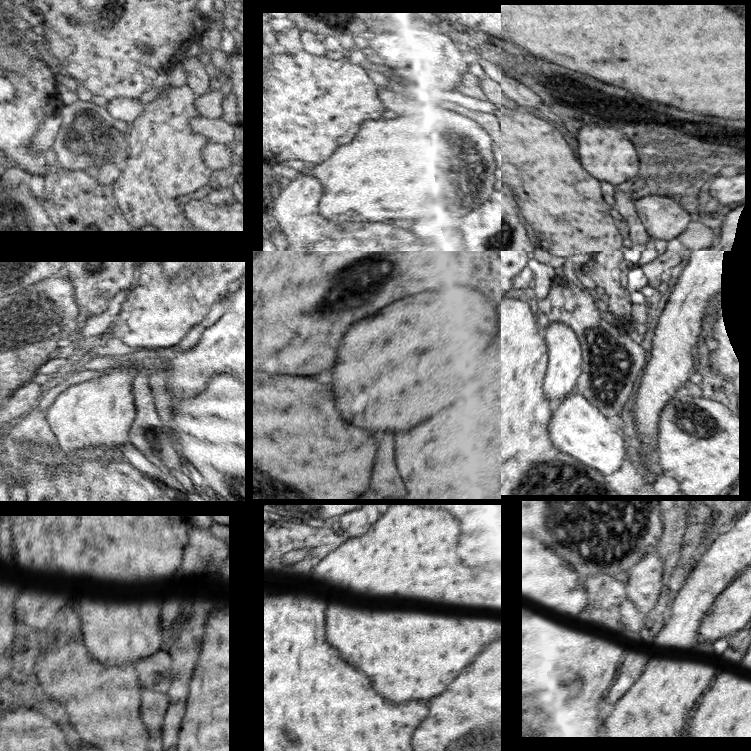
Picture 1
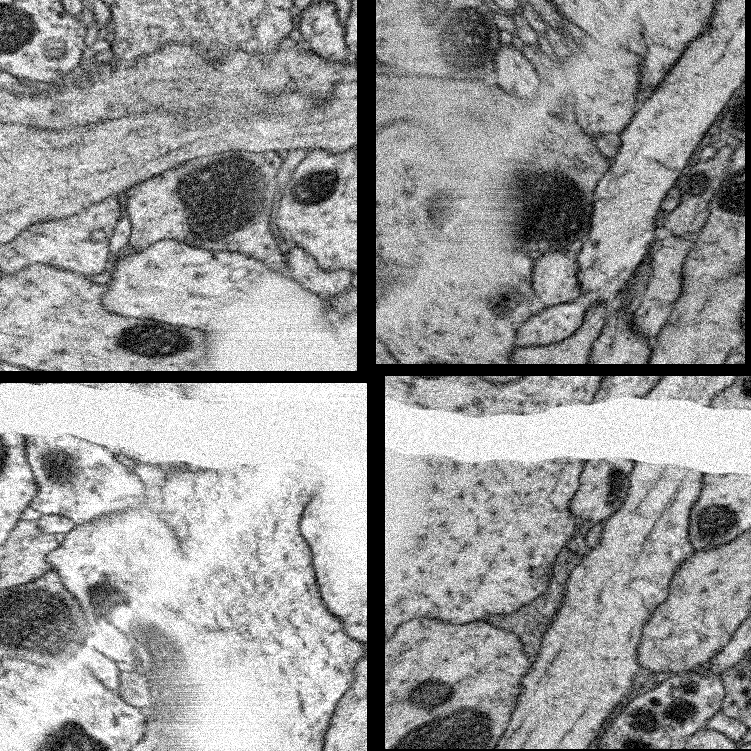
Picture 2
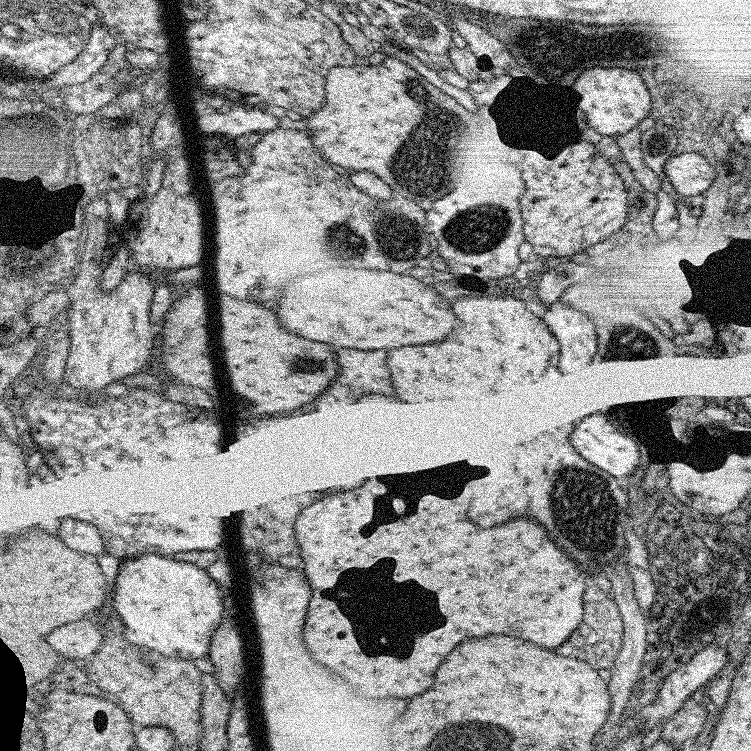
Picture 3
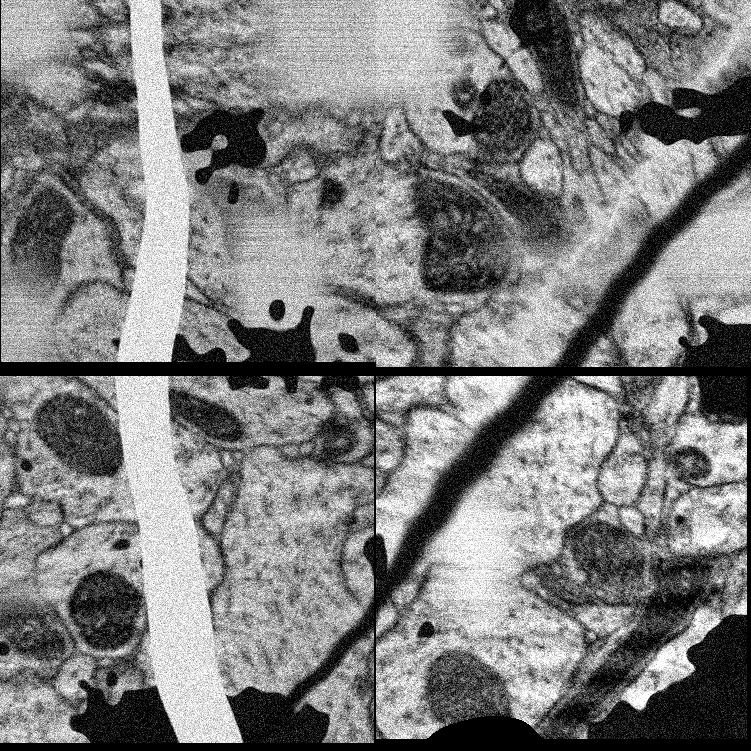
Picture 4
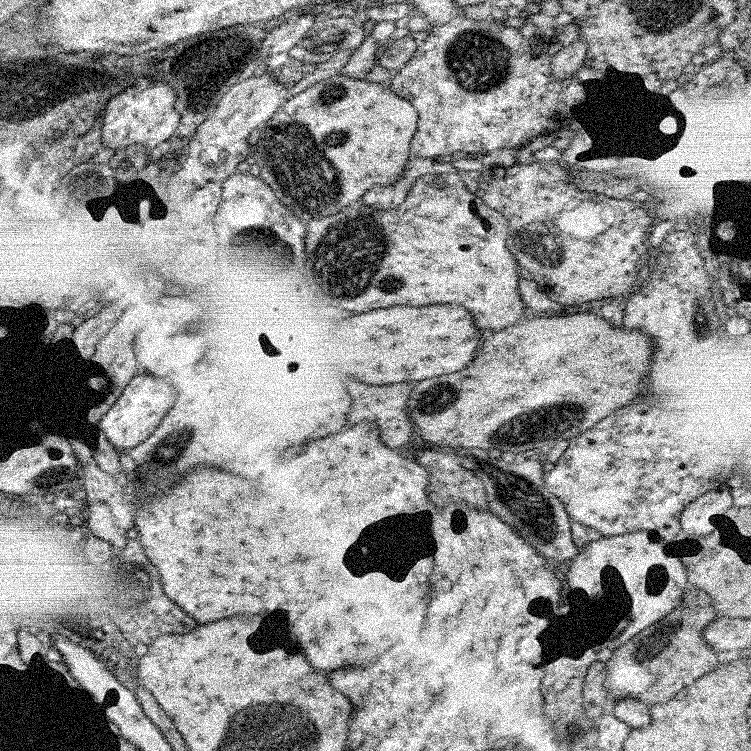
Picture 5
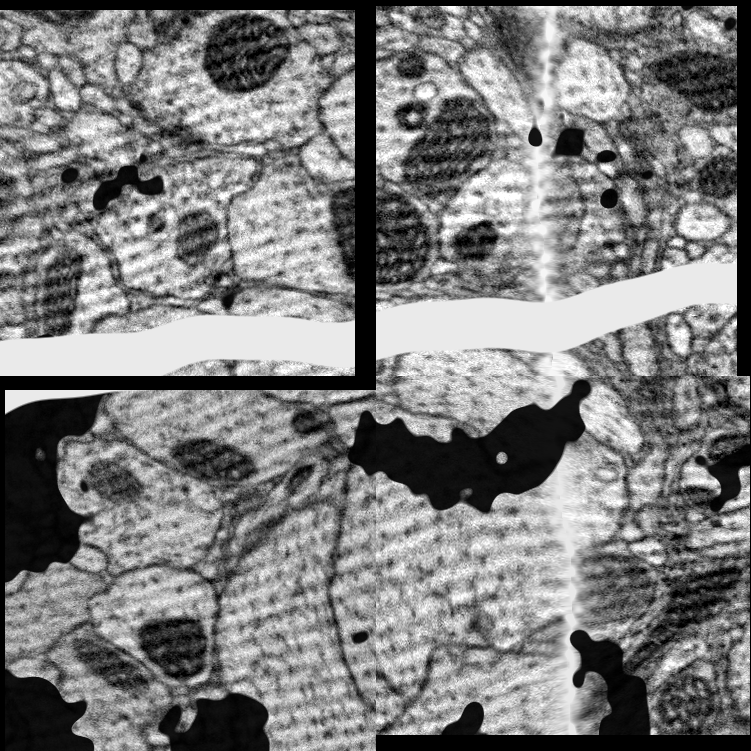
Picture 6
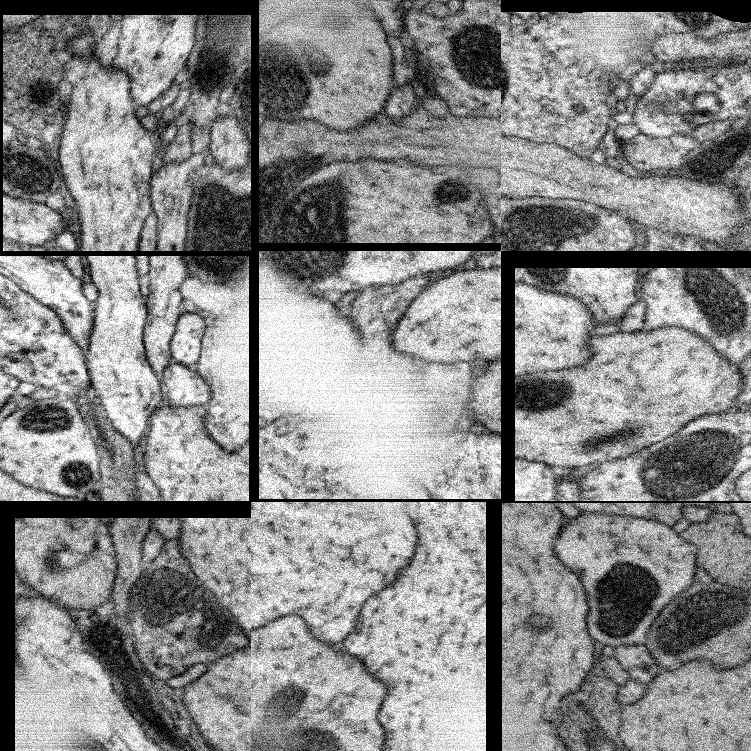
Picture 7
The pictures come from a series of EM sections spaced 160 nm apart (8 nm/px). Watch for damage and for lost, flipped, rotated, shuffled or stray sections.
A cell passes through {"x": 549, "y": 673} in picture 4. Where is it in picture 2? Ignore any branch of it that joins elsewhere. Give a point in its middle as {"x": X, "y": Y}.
{"x": 421, "y": 722}

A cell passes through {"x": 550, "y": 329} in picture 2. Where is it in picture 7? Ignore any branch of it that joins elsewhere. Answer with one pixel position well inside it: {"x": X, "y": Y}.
{"x": 180, "y": 385}

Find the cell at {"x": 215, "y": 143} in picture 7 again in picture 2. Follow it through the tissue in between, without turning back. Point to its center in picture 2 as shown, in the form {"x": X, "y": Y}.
{"x": 516, "y": 73}

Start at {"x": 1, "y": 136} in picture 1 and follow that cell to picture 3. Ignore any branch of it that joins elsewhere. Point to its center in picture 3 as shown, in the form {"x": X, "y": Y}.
{"x": 39, "y": 53}

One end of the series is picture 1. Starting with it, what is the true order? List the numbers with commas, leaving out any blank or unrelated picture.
1, 3, 5, 6, 4, 7, 2

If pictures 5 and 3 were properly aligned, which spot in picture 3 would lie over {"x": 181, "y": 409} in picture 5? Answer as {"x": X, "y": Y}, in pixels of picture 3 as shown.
{"x": 558, "y": 439}

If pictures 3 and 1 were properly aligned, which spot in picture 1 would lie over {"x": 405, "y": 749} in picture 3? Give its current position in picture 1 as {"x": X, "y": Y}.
{"x": 424, "y": 742}

